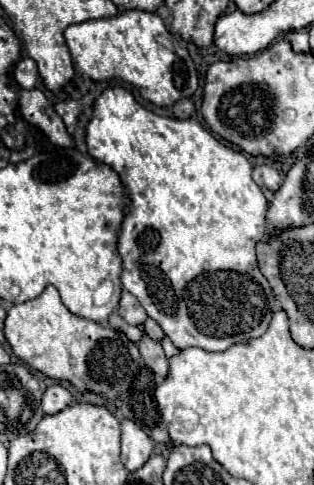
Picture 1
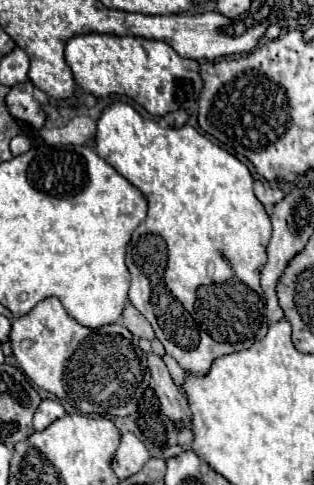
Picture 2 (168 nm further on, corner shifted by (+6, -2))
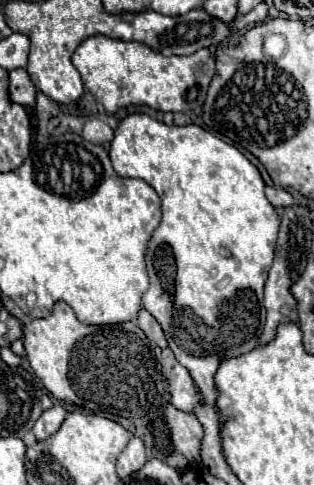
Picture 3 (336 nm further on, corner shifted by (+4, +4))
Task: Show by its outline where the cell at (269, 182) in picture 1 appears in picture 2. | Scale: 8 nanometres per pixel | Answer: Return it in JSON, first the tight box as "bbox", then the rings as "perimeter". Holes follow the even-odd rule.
{"bbox":[255,180,283,210],"perimeter":[[[261,180],[255,182],[255,196],[261,200],[263,206],[267,206],[269,210],[283,200],[283,192],[279,188],[271,188],[269,184],[263,184]]]}

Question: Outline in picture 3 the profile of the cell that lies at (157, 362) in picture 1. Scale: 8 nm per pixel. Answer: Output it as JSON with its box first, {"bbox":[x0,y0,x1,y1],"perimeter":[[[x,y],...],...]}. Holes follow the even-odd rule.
{"bbox":[165,402,203,466],"perimeter":[[[169,402],[165,408],[165,418],[171,430],[173,448],[181,452],[189,460],[189,464],[201,466],[199,442],[203,438],[203,426],[199,424],[197,416],[193,412],[187,414],[183,410],[175,410],[175,406],[171,406]]]}

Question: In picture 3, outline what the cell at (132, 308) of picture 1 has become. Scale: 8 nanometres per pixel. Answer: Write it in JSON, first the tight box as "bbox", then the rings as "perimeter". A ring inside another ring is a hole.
{"bbox":[135,308,167,348],"perimeter":[[[145,308],[139,310],[135,322],[137,322],[137,326],[147,334],[149,342],[157,344],[159,348],[165,348],[165,346],[167,346],[167,340],[165,340],[165,336],[163,336],[163,330],[161,330],[159,322],[157,322],[157,320],[155,320],[155,318],[145,310]]]}

